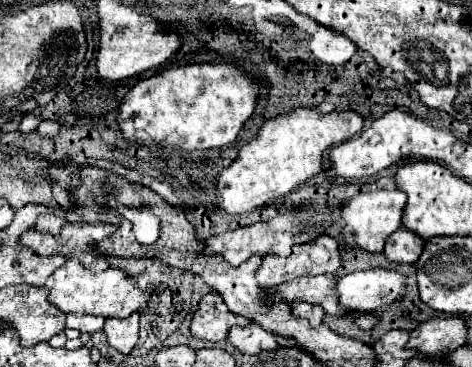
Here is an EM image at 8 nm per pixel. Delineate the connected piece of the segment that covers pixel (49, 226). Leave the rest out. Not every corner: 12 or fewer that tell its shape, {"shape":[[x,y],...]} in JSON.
{"shape":[[40,218],[34,228],[58,234],[64,218]]}

